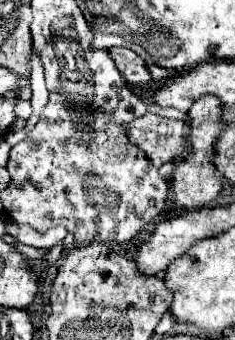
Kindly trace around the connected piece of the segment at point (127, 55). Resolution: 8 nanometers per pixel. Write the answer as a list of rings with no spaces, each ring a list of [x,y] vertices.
[[[114,47],[110,49],[110,57],[114,59],[116,69],[128,85],[148,85],[152,81],[150,73],[146,71],[146,63],[134,51]]]

